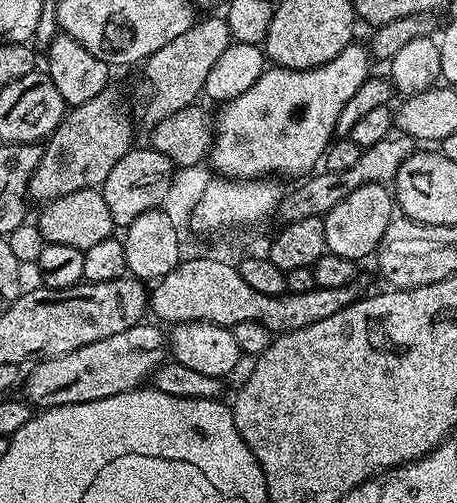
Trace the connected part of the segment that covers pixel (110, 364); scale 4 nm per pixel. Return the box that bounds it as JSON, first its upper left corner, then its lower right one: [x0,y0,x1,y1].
[22,323,166,410]

